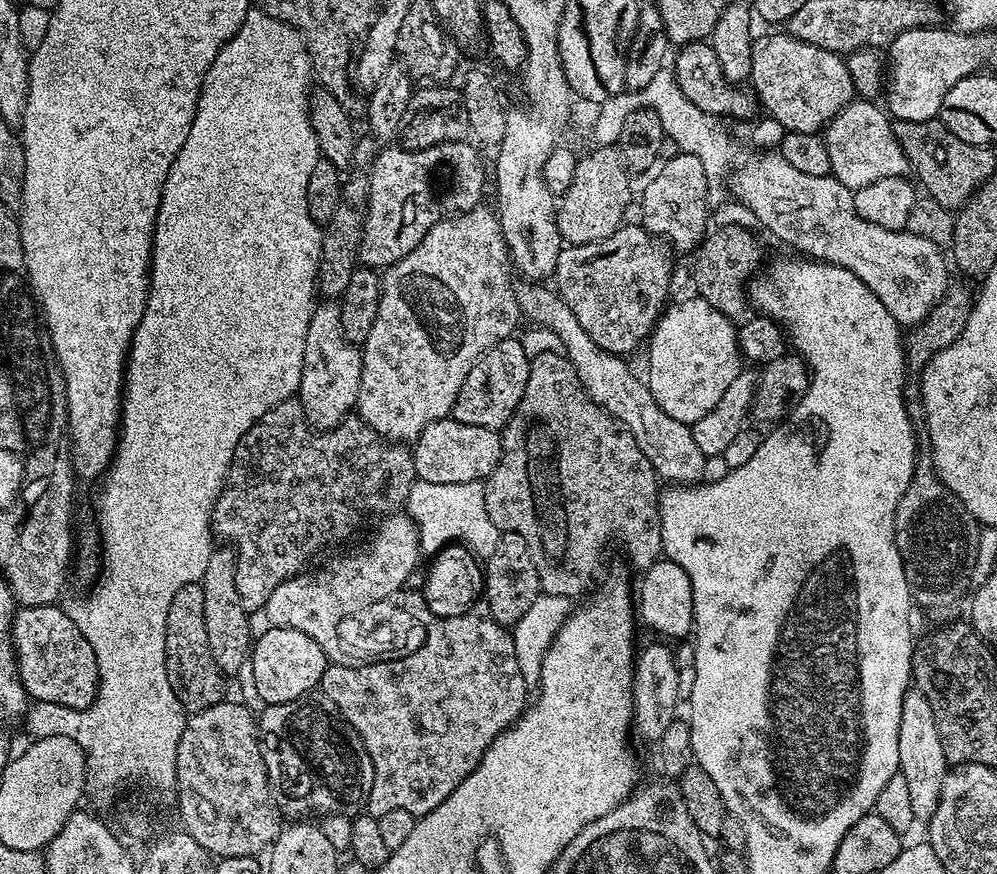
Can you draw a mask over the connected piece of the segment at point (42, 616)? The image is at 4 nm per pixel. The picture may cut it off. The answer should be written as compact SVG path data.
M59 603L46 606L17 607L12 618L12 645L16 651L16 665L20 681L33 701L42 704L61 704L64 708L88 708L94 702L100 688L98 658L94 646L86 642L86 634L74 626L74 622L64 612Z

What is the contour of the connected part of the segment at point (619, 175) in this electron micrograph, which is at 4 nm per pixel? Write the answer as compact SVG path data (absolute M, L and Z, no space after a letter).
M596 146L589 156L581 155L574 166L574 182L558 197L556 225L565 245L598 242L610 238L625 223L624 211L632 200L629 169L615 147Z

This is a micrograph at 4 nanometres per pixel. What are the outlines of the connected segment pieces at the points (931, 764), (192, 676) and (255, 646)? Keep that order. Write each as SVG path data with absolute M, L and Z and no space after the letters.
M917 690L907 692L902 702L902 722L898 722L898 762L899 775L910 782L910 802L914 805L916 819L926 822L938 806L944 775L950 771L950 761L942 750L942 738L934 722L934 710L930 710L926 694Z
M200 584L182 586L182 590L174 594L174 602L170 602L170 614L166 614L166 674L185 713L201 712L225 699L226 676L210 654L206 636L205 599Z
M265 627L265 632L255 637L251 646L250 670L256 683L256 692L264 699L265 705L281 704L307 696L319 685L324 677L324 670L330 661L325 656L322 646L306 634L293 628Z

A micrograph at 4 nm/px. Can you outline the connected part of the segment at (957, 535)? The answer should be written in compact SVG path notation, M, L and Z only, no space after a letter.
M924 450L917 455L910 486L906 486L906 494L902 494L896 507L894 530L913 601L926 608L944 608L947 604L958 603L963 598L964 591L970 588L972 564L976 560L976 547L980 545L981 525L970 514L970 510L962 506L960 499L946 487L942 478L938 478L931 451Z

